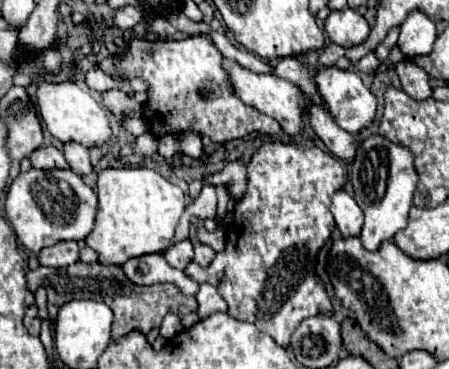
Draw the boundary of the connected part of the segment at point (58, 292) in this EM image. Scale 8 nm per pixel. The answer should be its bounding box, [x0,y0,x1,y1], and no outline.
[27,262,197,338]

